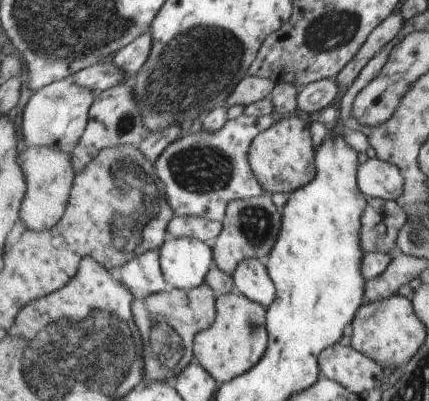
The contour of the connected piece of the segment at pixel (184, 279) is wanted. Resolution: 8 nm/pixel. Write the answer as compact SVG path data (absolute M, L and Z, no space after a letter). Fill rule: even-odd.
M169 236L159 251L169 287L187 292L206 284L216 264L214 249L195 237Z

